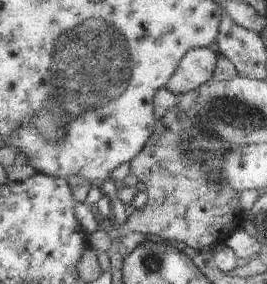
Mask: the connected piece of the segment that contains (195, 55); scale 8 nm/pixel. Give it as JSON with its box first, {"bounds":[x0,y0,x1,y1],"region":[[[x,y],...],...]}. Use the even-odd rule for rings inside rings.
{"bounds":[165,47,218,95],"region":[[[214,47],[189,50],[165,87],[175,95],[196,91],[212,79],[217,59],[218,52]]]}

